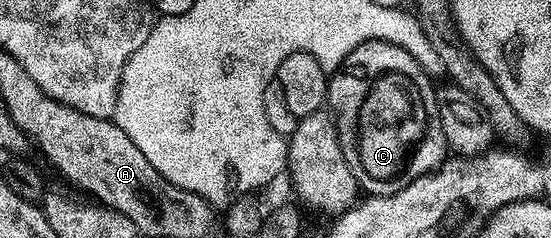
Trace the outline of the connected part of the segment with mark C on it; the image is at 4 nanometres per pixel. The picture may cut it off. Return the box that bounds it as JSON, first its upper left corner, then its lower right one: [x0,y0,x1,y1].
[326,41,448,197]

